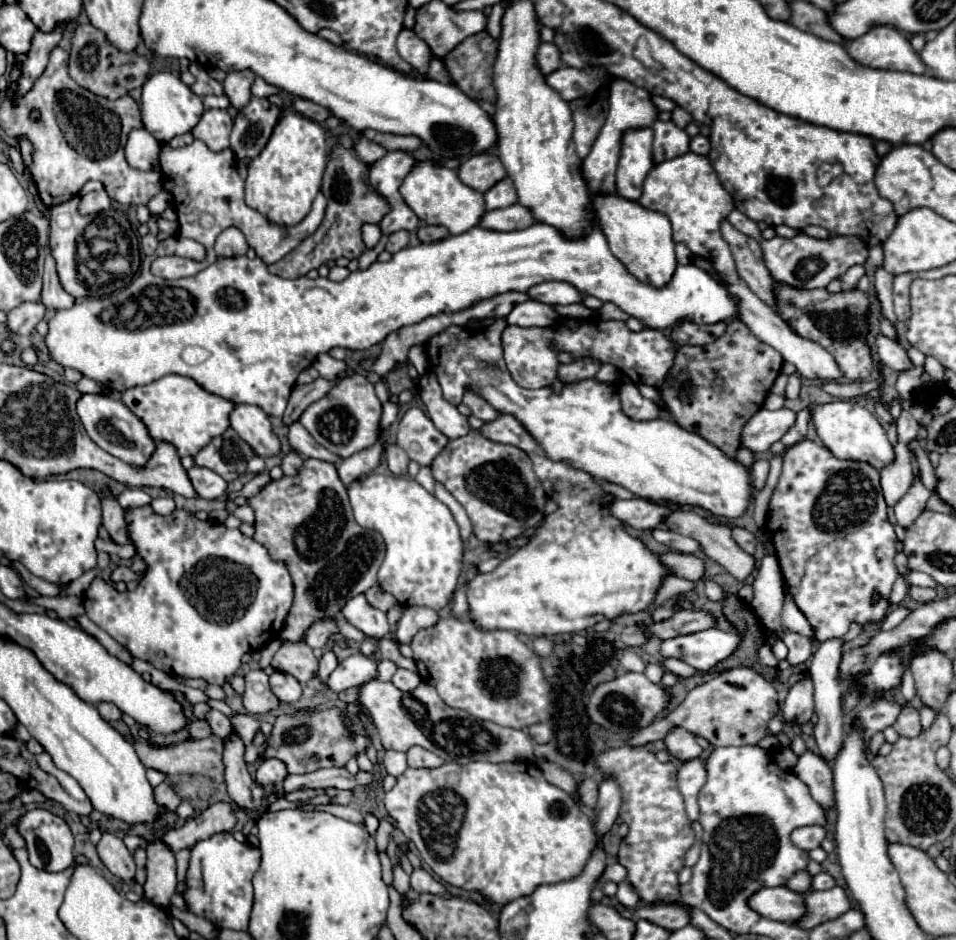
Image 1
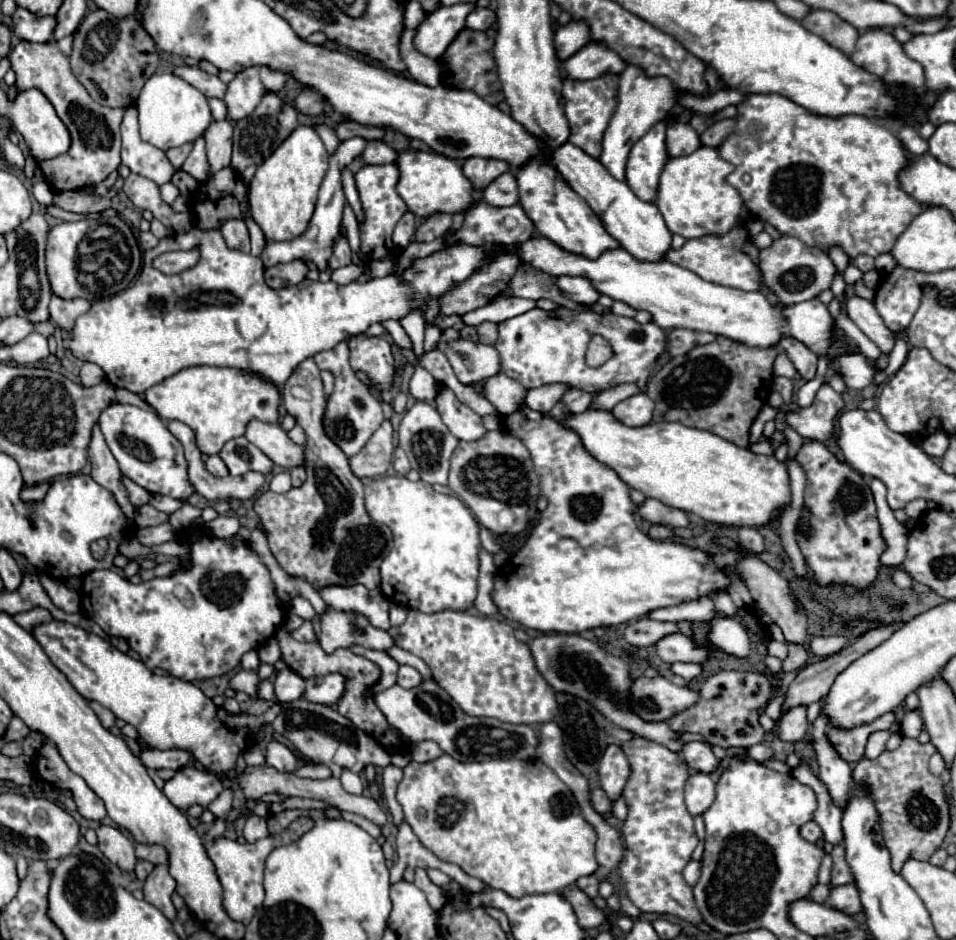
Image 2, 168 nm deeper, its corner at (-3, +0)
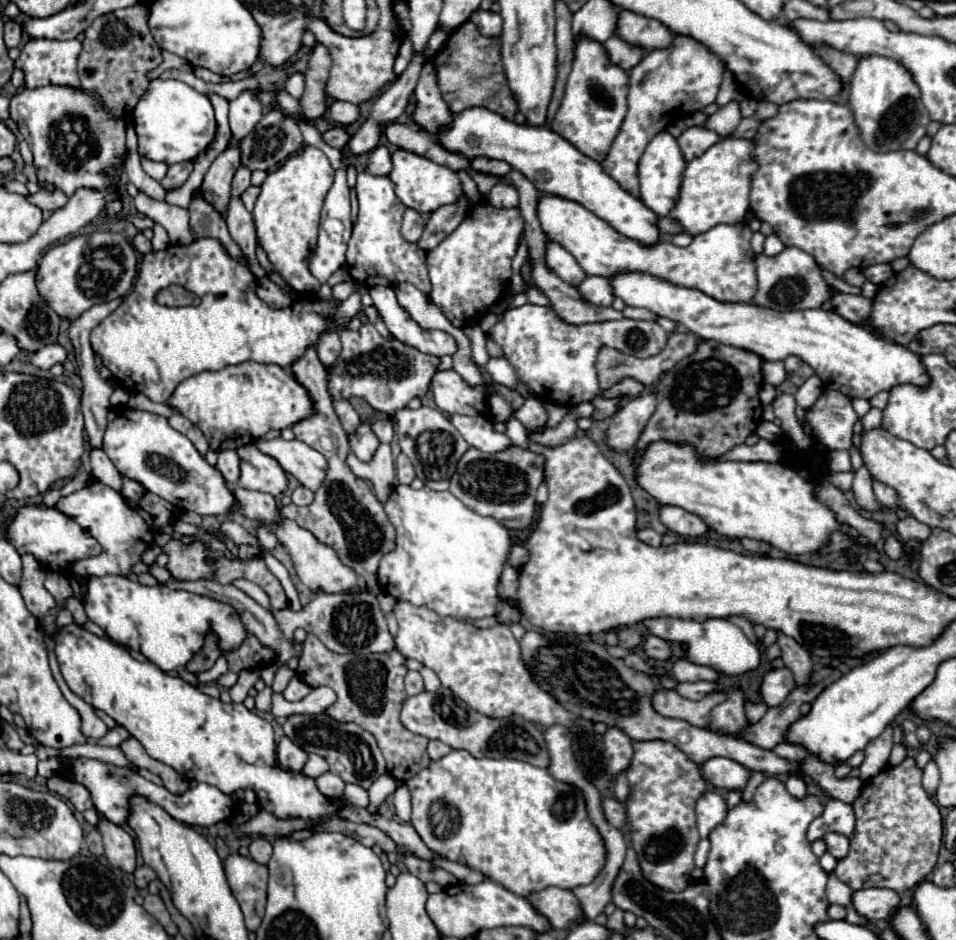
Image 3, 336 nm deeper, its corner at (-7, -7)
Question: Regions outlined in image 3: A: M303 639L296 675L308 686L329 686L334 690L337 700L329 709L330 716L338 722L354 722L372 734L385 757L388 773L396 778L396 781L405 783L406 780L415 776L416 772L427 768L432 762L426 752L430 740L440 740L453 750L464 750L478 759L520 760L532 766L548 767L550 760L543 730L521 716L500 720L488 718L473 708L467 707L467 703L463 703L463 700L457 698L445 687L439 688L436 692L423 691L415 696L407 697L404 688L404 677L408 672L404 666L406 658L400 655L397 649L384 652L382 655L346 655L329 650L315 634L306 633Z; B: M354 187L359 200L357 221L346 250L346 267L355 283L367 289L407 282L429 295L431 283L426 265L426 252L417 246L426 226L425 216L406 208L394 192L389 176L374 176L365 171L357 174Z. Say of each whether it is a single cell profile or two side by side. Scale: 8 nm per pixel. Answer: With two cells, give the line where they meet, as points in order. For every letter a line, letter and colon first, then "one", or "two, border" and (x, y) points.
A: two, border (407, 697), (401, 703), (399, 721), (414, 733), (419, 733), (429, 740)
B: two, border (407, 208), (401, 218), (400, 235), (404, 239), (416, 243)

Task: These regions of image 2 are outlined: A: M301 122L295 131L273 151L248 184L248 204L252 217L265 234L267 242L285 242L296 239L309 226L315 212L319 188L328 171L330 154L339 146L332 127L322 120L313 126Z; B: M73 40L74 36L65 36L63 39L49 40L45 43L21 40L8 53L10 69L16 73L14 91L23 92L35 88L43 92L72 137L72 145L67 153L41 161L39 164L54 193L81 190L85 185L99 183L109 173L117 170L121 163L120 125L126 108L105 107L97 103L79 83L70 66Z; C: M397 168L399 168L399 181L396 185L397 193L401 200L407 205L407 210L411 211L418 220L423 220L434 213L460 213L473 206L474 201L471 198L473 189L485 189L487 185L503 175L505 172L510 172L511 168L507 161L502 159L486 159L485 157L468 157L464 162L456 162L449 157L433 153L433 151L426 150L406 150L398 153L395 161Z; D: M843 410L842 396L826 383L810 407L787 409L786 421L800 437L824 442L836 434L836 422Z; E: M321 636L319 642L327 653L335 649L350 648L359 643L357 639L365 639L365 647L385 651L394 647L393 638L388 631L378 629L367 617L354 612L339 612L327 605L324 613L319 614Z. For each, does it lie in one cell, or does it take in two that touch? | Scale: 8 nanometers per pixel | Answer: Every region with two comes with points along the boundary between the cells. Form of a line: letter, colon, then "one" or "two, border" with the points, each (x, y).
A: two, border (314, 126), (313, 128), (322, 144), (330, 153)
B: one
C: two, border (461, 163), (461, 170), (473, 188)
D: one
E: one

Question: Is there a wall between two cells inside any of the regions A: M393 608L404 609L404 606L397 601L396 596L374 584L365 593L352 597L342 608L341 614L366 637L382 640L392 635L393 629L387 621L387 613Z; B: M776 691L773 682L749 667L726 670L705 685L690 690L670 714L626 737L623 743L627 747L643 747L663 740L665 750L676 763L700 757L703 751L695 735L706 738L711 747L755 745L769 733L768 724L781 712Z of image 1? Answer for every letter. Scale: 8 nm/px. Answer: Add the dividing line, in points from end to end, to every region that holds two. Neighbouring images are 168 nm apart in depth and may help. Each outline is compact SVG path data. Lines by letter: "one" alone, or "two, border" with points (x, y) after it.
A: two, border (363, 594), (371, 606), (386, 613)
B: two, border (694, 736), (685, 728), (674, 725), (665, 734), (663, 739)

